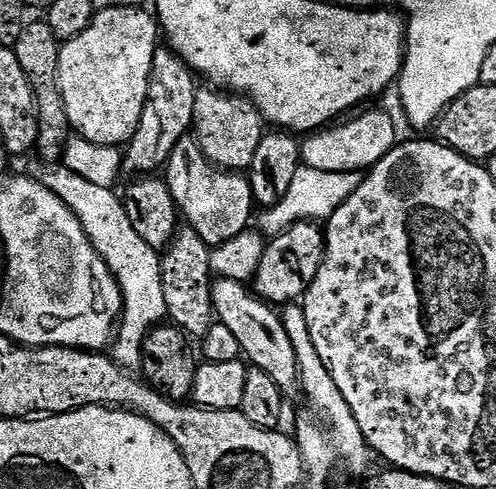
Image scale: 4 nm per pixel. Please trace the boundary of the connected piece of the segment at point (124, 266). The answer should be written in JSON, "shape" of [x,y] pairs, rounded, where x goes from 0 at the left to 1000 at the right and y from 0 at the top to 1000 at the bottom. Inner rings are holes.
{"shape":[[[81,329],[77,337],[79,342],[67,348],[67,362],[91,384],[109,393],[151,436],[171,483],[212,532],[212,540],[228,556],[248,599],[248,640],[228,693],[232,738],[242,744],[286,742],[288,706],[296,681],[323,665],[333,650],[321,546],[323,521],[308,507],[300,507],[300,499],[292,499],[284,483],[276,483],[276,466],[260,458],[260,442],[248,423],[248,405],[232,399],[230,387],[165,366],[129,335],[105,337],[101,331]]]}

